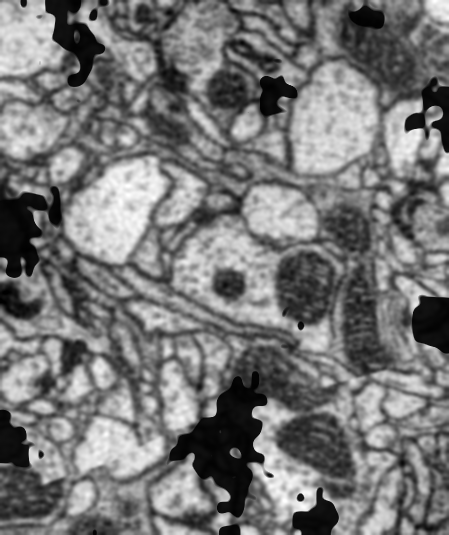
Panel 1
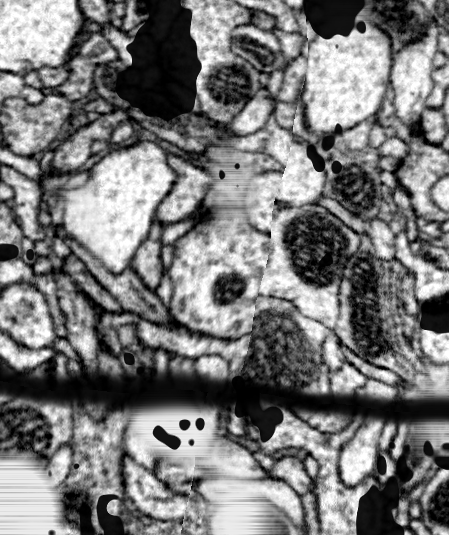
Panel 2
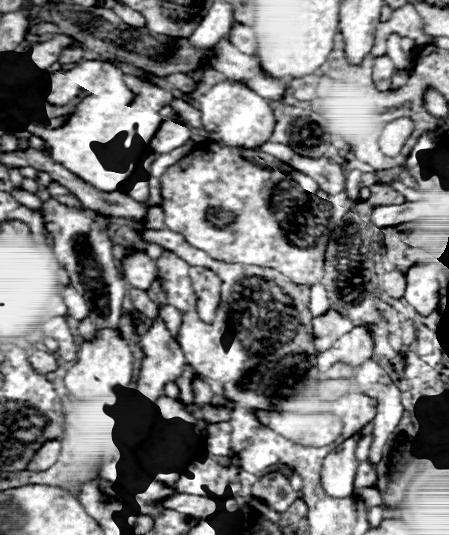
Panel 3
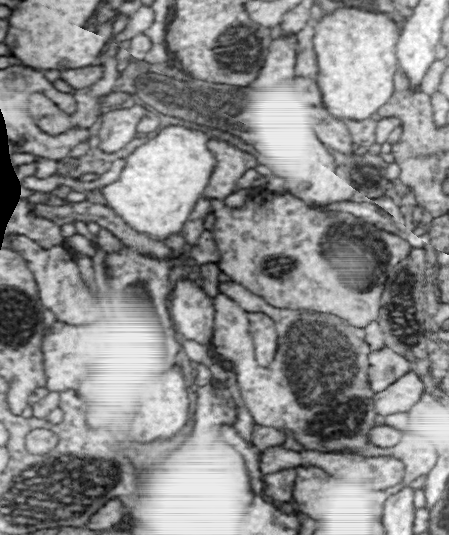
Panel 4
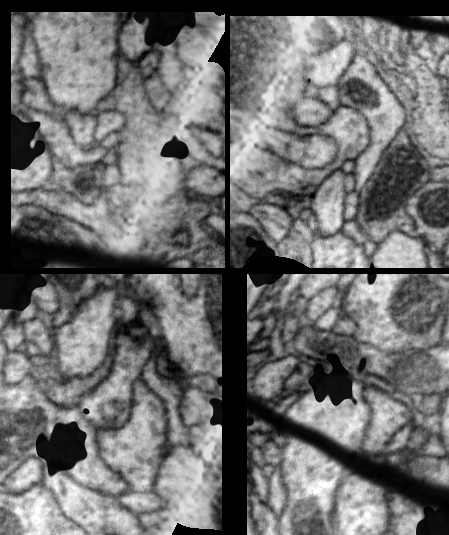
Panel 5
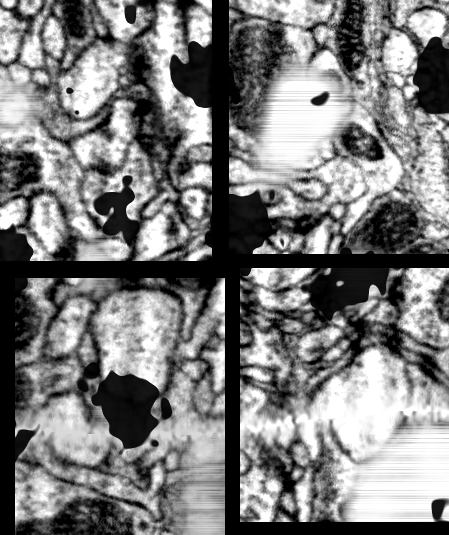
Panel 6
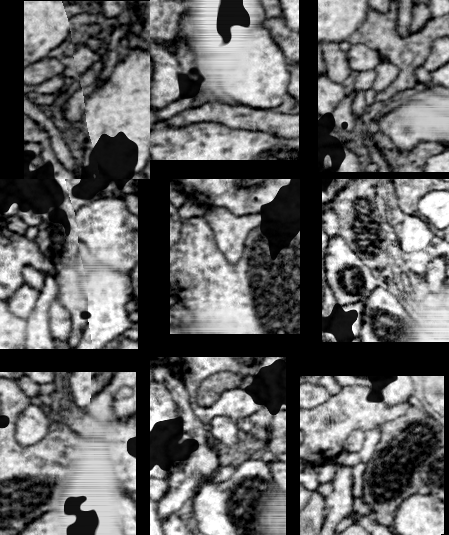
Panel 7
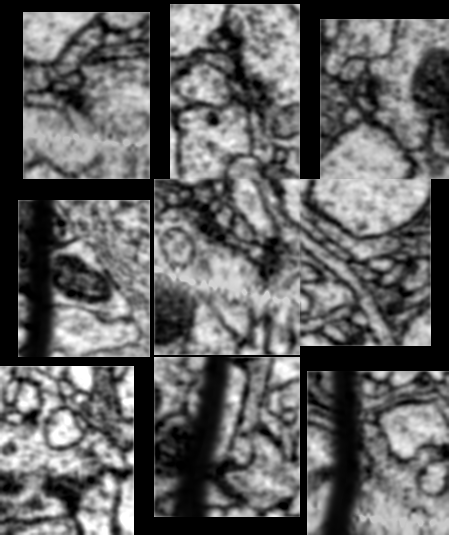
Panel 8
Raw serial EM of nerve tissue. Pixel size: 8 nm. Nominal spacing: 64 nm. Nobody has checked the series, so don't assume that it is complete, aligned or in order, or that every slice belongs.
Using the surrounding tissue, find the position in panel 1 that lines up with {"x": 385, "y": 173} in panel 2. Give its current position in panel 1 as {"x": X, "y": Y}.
{"x": 380, "y": 211}

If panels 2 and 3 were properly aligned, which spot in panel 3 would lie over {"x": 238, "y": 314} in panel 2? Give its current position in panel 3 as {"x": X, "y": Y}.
{"x": 228, "y": 242}

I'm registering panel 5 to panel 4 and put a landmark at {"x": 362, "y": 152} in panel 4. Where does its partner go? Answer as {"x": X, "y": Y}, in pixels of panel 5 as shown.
{"x": 80, "y": 154}

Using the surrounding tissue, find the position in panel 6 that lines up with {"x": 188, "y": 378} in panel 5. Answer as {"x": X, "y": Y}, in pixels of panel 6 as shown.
{"x": 185, "y": 146}

